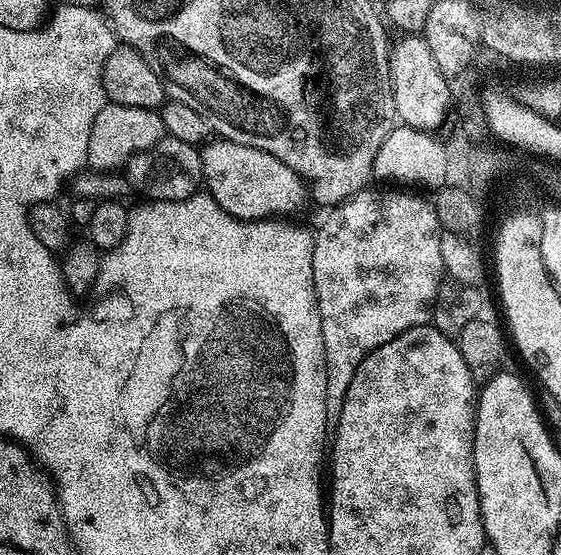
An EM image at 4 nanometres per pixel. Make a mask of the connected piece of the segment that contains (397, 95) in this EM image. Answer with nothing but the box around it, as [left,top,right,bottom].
[389,35,450,132]

